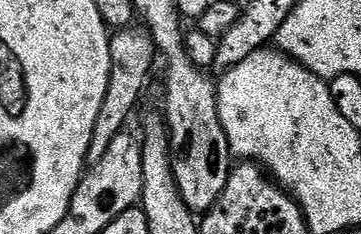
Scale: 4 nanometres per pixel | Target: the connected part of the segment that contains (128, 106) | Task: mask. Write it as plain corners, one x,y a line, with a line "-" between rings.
133,25
117,30
110,38
110,81
106,89
106,97
102,101
102,109
98,113
98,125
94,125
94,137
90,141
88,163
102,161
106,149
110,149
110,141
125,130
128,118
136,111
140,98
144,95
144,86
148,83
148,74
152,71
152,62
158,59
156,44
147,30

